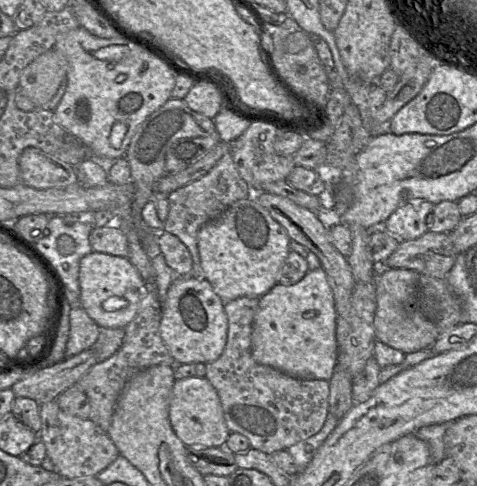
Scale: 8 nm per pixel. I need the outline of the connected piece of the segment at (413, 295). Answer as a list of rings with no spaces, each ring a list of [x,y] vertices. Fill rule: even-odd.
[[[406,268],[380,269],[375,275],[376,339],[404,354],[430,347],[439,336],[438,328],[425,316],[419,305],[419,279],[420,273]]]

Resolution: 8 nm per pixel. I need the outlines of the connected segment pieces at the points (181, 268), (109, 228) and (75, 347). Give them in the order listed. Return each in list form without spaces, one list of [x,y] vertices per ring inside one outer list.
[[[168,232],[158,233],[158,245],[166,264],[179,277],[189,276],[193,262],[186,246],[174,235]]]
[[[116,223],[94,227],[89,241],[94,252],[128,258],[127,238]]]
[[[78,304],[70,311],[70,331],[65,358],[70,358],[91,348],[99,336],[99,327]]]

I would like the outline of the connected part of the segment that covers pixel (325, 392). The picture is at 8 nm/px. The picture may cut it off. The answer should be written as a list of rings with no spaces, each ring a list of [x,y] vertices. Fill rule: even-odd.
[[[241,297],[224,304],[228,319],[227,342],[222,355],[214,362],[206,364],[205,378],[218,393],[230,433],[244,435],[249,440],[250,447],[271,455],[279,450],[287,450],[321,430],[329,413],[330,389],[327,380],[299,379],[255,362],[251,354],[251,336],[258,304],[259,298],[250,297]]]

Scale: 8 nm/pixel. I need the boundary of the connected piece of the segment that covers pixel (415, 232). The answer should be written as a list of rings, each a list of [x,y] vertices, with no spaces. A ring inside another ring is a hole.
[[[411,199],[398,207],[382,227],[399,241],[417,239],[428,231],[427,216],[433,207],[434,204],[424,199]]]

